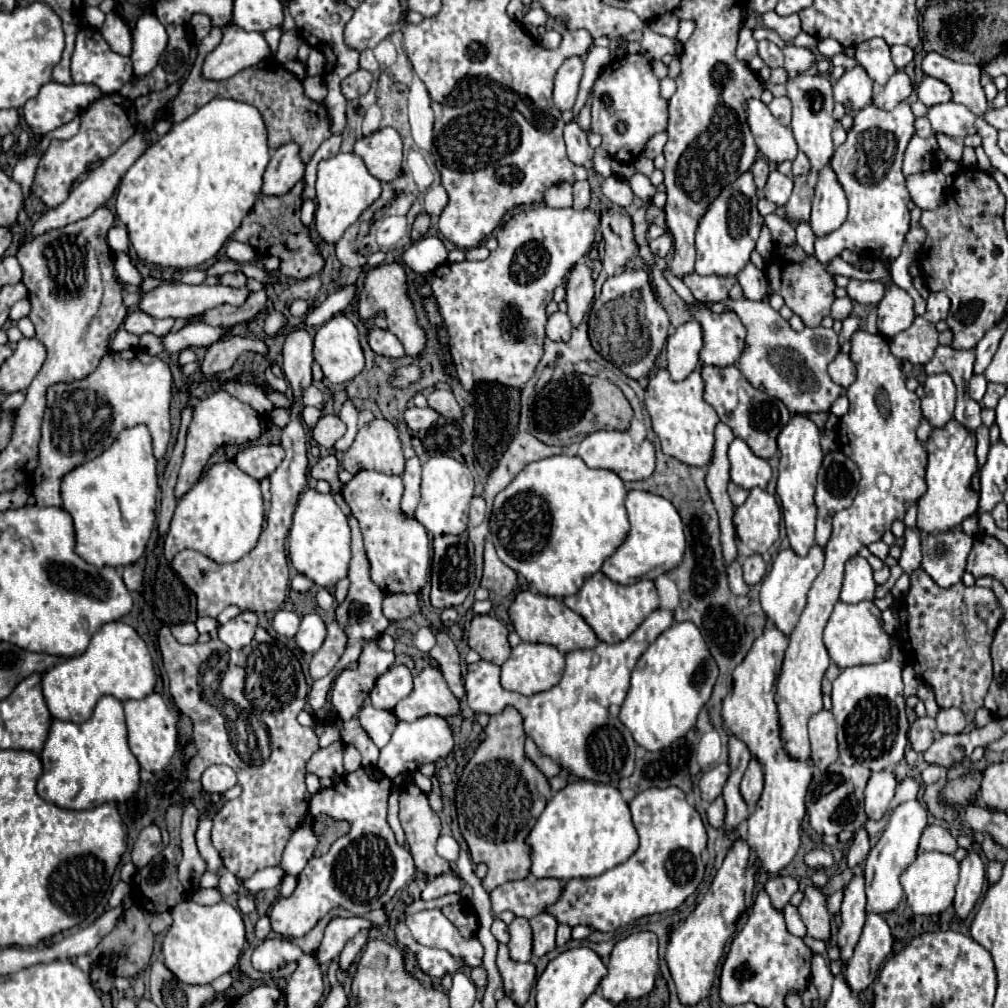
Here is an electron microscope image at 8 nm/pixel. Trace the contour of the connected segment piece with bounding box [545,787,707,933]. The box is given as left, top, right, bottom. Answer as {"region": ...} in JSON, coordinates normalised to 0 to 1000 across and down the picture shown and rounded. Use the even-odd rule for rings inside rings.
{"region":[[[672,781],[646,783],[634,787],[626,797],[628,818],[634,826],[634,842],[620,856],[586,872],[566,872],[561,876],[553,896],[541,904],[564,920],[582,918],[590,924],[608,924],[640,908],[672,902],[697,874],[699,858],[695,844],[701,836],[697,814]]]}

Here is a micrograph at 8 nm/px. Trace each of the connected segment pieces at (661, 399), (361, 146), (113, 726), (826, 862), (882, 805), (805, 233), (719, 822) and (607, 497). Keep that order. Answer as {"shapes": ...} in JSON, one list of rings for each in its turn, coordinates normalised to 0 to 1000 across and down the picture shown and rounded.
{"shapes":[[[[652,368],[640,386],[640,404],[660,451],[670,453],[684,463],[701,463],[705,459],[709,422],[713,420],[713,414],[709,406],[697,398],[697,376],[693,376],[691,368],[676,380],[666,378],[662,368]]],[[[388,126],[376,128],[370,134],[356,138],[352,142],[352,152],[360,158],[366,172],[378,182],[386,182],[398,172],[400,144],[396,132]]],[[[104,689],[98,693],[90,713],[86,713],[84,717],[68,717],[55,713],[49,723],[47,737],[41,745],[41,757],[43,757],[43,769],[37,775],[37,787],[41,793],[55,797],[57,801],[84,805],[98,801],[102,797],[120,797],[130,793],[138,783],[138,755],[134,753],[134,749],[126,739],[122,697],[110,689]]],[[[803,844],[799,846],[799,858],[807,864],[814,864],[826,858],[826,848],[822,844]]],[[[884,765],[864,767],[858,781],[858,807],[864,813],[874,813],[882,801],[882,795],[888,789],[890,775]]],[[[793,221],[793,225],[791,225],[791,241],[793,241],[793,245],[795,245],[801,253],[809,255],[809,253],[807,253],[807,251],[809,251],[809,247],[807,247],[809,237],[807,237],[807,233],[805,233],[803,221]]],[[[713,791],[713,793],[709,793],[709,797],[703,799],[701,814],[703,814],[705,820],[715,822],[717,820],[717,813],[719,813],[719,797],[717,797],[717,791]]],[[[572,451],[529,457],[491,493],[487,537],[495,555],[519,570],[533,588],[553,594],[570,590],[620,537],[624,529],[620,491],[614,471],[584,465]]]]}

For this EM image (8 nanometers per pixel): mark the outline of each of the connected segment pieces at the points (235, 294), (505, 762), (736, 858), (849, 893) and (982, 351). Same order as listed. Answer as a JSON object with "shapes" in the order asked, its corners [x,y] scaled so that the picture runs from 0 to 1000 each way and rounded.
{"shapes":[[[[162,279],[158,285],[150,287],[138,301],[138,307],[140,309],[146,309],[150,314],[156,314],[156,316],[164,316],[164,314],[188,314],[188,313],[197,313],[197,311],[203,311],[205,307],[213,307],[213,305],[219,305],[223,301],[231,303],[231,305],[239,305],[245,295],[247,295],[247,287],[245,283],[241,285],[225,285],[225,283],[186,283],[182,279],[178,281],[166,281]]],[[[503,701],[499,707],[485,711],[481,735],[475,739],[469,753],[461,759],[457,777],[453,781],[453,807],[457,826],[465,838],[469,854],[481,856],[485,860],[477,874],[481,884],[489,884],[503,874],[521,872],[525,868],[527,852],[521,830],[547,793],[545,775],[521,751],[519,737],[519,713],[511,703]]],[[[729,834],[725,844],[721,846],[715,862],[711,864],[701,888],[697,894],[691,898],[691,902],[672,920],[668,922],[660,945],[660,953],[664,957],[666,969],[672,979],[674,993],[682,999],[688,999],[695,995],[699,989],[703,989],[703,981],[709,971],[709,961],[711,955],[717,947],[721,932],[729,926],[729,916],[733,908],[741,902],[739,888],[745,886],[747,876],[749,876],[749,860],[743,860],[743,848],[745,842],[741,840],[739,834]]],[[[846,868],[844,874],[836,882],[834,896],[834,920],[830,928],[830,936],[834,939],[834,951],[842,951],[846,941],[854,930],[858,916],[858,872],[856,868]]],[[[995,316],[991,322],[987,322],[983,328],[979,328],[979,332],[969,340],[969,344],[967,344],[967,364],[965,364],[967,372],[973,372],[979,366],[979,362],[983,360],[997,326],[999,326],[999,316]]]]}

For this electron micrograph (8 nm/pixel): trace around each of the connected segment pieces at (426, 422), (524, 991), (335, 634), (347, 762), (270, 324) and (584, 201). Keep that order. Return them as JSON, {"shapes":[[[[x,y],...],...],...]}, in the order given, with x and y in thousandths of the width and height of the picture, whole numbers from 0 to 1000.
{"shapes":[[[[406,404],[402,406],[402,420],[406,426],[426,426],[428,422],[432,422],[436,416],[436,410],[428,404],[424,406],[416,406],[416,404]]],[[[495,938],[493,943],[493,959],[499,969],[501,987],[511,993],[511,997],[521,997],[531,975],[531,957],[529,955],[513,955],[505,949],[503,938]]],[[[332,616],[326,618],[322,638],[309,654],[309,662],[307,662],[309,672],[311,674],[322,672],[332,662],[332,658],[338,654],[342,642],[344,642],[344,628]]],[[[344,739],[342,741],[342,747],[340,747],[340,759],[342,759],[342,765],[344,767],[354,765],[358,761],[358,747],[356,747],[356,743]]],[[[269,309],[261,318],[261,328],[267,334],[273,334],[283,322],[285,322],[285,314],[281,311],[277,311],[277,309]]],[[[582,180],[568,182],[568,207],[582,207],[586,199],[586,189]]]]}

